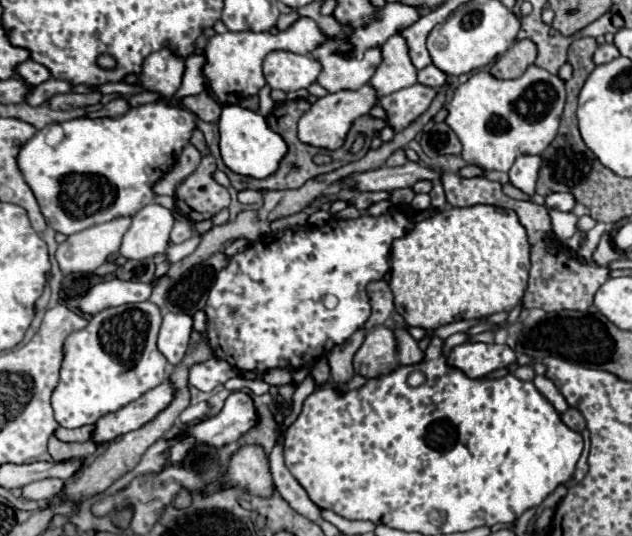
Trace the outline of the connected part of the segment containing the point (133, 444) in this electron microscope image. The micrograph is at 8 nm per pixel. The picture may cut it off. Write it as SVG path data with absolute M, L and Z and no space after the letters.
M181 363L179 367L173 367L171 373L169 373L169 381L171 381L171 385L173 385L173 389L175 389L175 397L173 397L171 405L165 407L157 417L153 417L153 419L151 419L149 423L145 423L141 429L121 435L121 437L113 439L113 443L101 443L93 455L89 455L89 457L83 459L83 469L81 469L77 475L73 475L73 479L67 481L69 487L65 487L65 497L69 497L69 499L77 499L77 497L81 497L81 495L93 497L93 495L97 495L97 493L103 493L111 483L115 483L119 477L123 477L125 473L129 473L129 471L139 463L141 455L143 455L157 439L161 439L161 437L173 427L173 423L175 423L175 419L179 417L179 413L189 405L191 395L189 395L187 375L189 375L189 363Z

